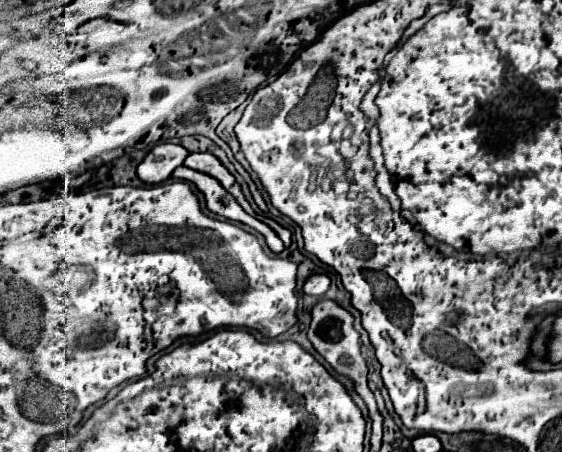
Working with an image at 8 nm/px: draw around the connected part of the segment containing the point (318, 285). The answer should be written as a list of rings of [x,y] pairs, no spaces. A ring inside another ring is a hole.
[[[311,275],[307,281],[305,281],[305,285],[303,285],[303,291],[307,293],[307,295],[313,295],[313,297],[321,297],[321,295],[325,295],[325,291],[329,289],[329,277],[327,275]]]

